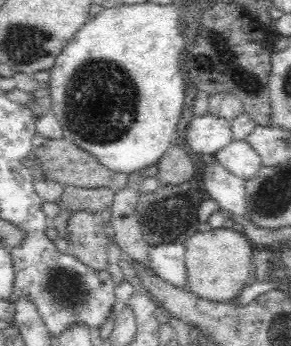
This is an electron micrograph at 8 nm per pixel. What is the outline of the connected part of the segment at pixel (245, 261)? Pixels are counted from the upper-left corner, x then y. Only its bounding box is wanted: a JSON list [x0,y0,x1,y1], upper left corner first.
[185,228,256,302]

